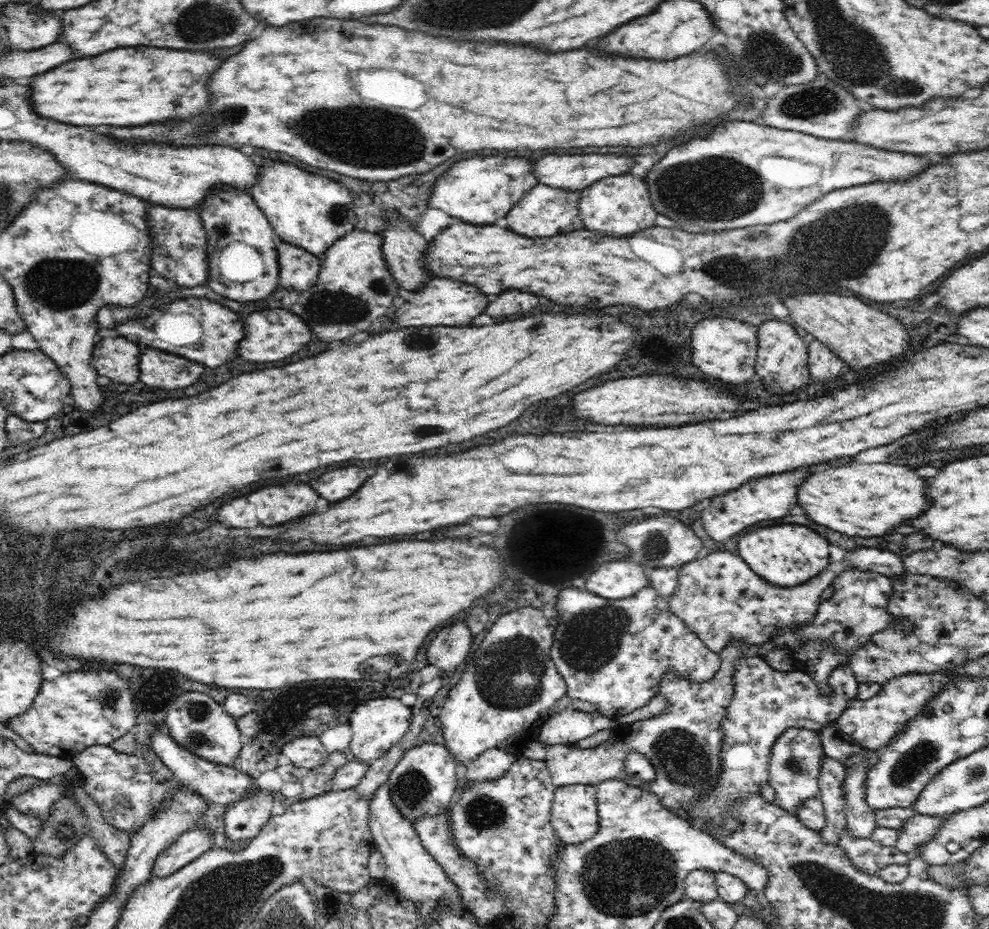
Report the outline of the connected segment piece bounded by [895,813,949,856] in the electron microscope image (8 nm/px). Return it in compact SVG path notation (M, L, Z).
M914 813L899 828L896 848L913 855L923 842L928 842L939 831L940 825L949 817L948 814L935 816L934 814Z

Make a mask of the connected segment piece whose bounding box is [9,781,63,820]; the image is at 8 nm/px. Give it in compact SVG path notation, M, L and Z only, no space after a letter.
M52 781L40 782L36 788L30 788L11 800L12 804L20 813L34 815L44 820L48 818L52 804L62 797L61 787Z

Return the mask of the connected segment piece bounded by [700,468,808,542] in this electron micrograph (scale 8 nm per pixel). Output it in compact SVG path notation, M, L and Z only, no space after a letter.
M798 468L794 472L786 472L786 474L770 474L766 478L762 476L752 482L746 482L738 490L726 492L722 496L714 496L712 504L702 512L704 526L700 526L700 528L706 528L706 532L708 532L702 536L714 538L716 542L724 542L724 540L732 538L734 534L738 534L740 530L744 530L746 526L752 526L752 524L768 520L768 518L772 520L772 518L786 516L798 504L798 498L796 498L798 486L804 482L806 476L808 476L808 472L802 468Z

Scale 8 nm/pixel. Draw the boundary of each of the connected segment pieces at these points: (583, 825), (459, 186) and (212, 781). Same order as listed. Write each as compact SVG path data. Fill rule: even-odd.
M591 785L558 787L550 824L561 842L578 844L598 832L597 788Z
M468 158L450 166L446 176L436 182L434 194L429 198L430 206L440 208L452 216L458 216L466 222L494 224L498 218L504 218L522 196L538 184L532 172L532 162L528 158Z
M166 726L158 728L153 733L150 750L152 750L152 755L157 755L163 761L163 764L173 772L184 787L192 788L192 791L200 794L208 802L230 806L237 803L244 795L259 789L250 776L235 769L234 766L216 764L183 749L172 739Z

